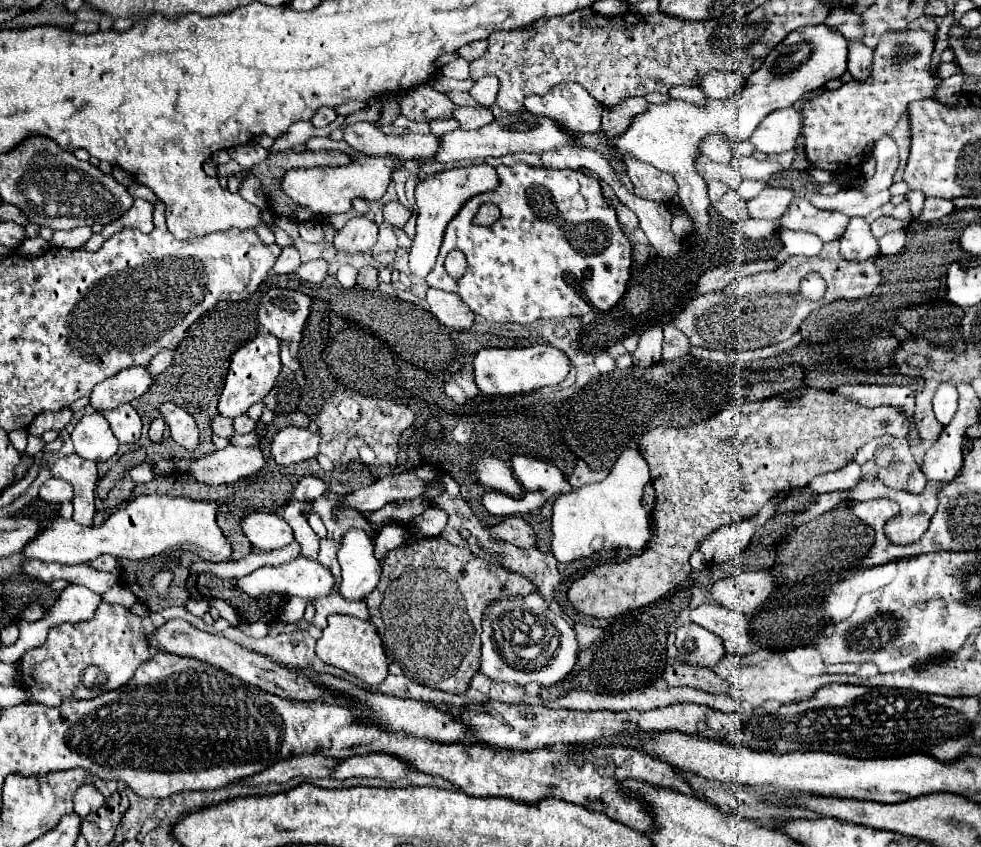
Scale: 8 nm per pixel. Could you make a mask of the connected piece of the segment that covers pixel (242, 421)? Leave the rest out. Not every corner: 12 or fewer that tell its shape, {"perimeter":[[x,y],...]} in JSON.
{"perimeter":[[250,416],[234,420],[234,430],[238,434],[250,434],[256,430],[258,420]]}

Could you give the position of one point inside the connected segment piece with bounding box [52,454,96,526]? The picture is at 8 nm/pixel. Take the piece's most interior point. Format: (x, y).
(81, 473)

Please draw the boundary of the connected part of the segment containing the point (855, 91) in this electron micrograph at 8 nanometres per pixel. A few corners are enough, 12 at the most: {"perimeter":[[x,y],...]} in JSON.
{"perimeter":[[890,30],[866,80],[808,100],[810,164],[864,164],[936,96],[932,34]]}

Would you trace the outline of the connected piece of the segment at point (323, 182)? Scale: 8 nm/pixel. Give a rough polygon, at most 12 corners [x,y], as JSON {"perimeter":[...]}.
{"perimeter":[[396,158],[288,170],[282,192],[314,214],[382,198]]}

